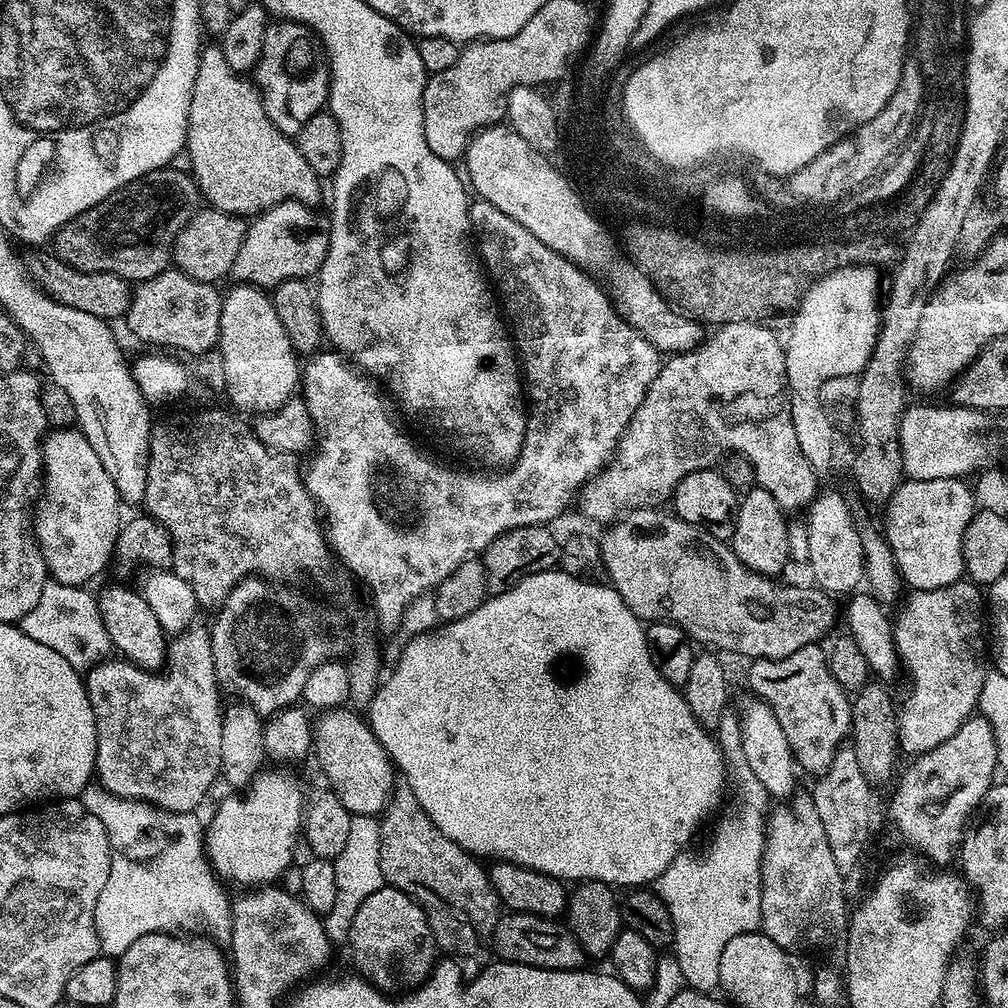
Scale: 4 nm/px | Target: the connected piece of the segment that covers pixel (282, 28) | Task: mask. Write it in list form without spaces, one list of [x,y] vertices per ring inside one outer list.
[[[277,19],[269,23],[266,38],[262,42],[262,54],[254,69],[254,83],[260,89],[270,122],[274,122],[274,126],[278,126],[282,134],[294,138],[298,130],[306,126],[308,119],[328,103],[328,61],[318,47],[312,29],[307,28],[305,24],[296,23],[295,20]]]

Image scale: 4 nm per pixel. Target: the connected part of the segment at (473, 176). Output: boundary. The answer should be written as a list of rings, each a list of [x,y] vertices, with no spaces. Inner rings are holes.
[[[501,122],[491,128],[481,128],[468,143],[468,151],[462,160],[468,163],[466,180],[471,191],[476,191],[475,195],[479,199],[489,200],[498,206],[502,214],[526,226],[526,230],[530,230],[534,238],[546,242],[550,250],[562,254],[580,268],[593,273],[604,272],[616,311],[662,354],[689,352],[701,343],[701,325],[693,317],[669,304],[653,288],[652,279],[645,276],[639,267],[625,262],[616,268],[612,261],[613,237],[604,233],[603,226],[596,221],[599,219],[593,213],[577,203],[578,194],[569,191],[569,177],[563,171],[560,173],[548,161],[551,159],[545,153],[535,152],[530,142],[526,142],[526,138],[522,138],[515,127],[507,128],[506,125]]]

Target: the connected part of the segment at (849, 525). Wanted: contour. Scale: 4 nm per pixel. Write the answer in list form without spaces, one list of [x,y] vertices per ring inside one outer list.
[[[821,491],[806,509],[808,515],[808,564],[812,567],[815,587],[829,594],[852,594],[864,580],[864,551],[861,529],[856,528],[852,514],[836,492]]]

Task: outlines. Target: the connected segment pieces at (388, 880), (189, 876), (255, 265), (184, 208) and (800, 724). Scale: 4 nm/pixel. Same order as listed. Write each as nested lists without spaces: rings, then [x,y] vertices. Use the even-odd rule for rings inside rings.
[[[406,783],[393,787],[392,798],[379,822],[384,884],[402,890],[415,900],[426,914],[441,953],[487,961],[493,955],[492,935],[500,921],[502,905],[485,865],[480,865],[483,863],[477,857],[434,826]]]
[[[99,786],[85,788],[82,793],[82,803],[86,806],[86,810],[90,810],[90,814],[94,814],[94,818],[98,818],[98,822],[102,822],[112,847],[110,878],[106,878],[106,886],[102,886],[102,894],[98,894],[98,906],[94,910],[94,926],[100,939],[100,950],[103,955],[109,958],[119,958],[127,948],[134,946],[134,942],[138,942],[138,938],[142,938],[151,932],[172,934],[179,930],[184,934],[207,934],[221,946],[227,945],[231,941],[232,900],[230,896],[224,893],[225,885],[221,883],[216,873],[212,871],[212,865],[206,855],[206,828],[202,820],[200,824],[199,815],[196,812],[167,812],[165,808],[155,808],[152,804],[145,804],[143,800],[127,800],[121,796],[111,796],[105,788]]]
[[[283,200],[281,204],[259,213],[247,225],[244,241],[231,268],[231,279],[241,284],[254,284],[261,290],[271,290],[287,280],[315,277],[328,253],[328,224],[316,211],[315,207],[297,200]]]
[[[173,166],[159,168],[146,174],[143,180],[135,180],[110,194],[98,206],[75,216],[64,225],[54,237],[54,254],[59,260],[79,272],[109,272],[118,274],[129,282],[143,282],[154,278],[173,263],[172,247],[180,231],[190,222],[190,218],[202,207],[200,188],[187,171]]]
[[[808,644],[802,650],[794,650],[786,658],[777,660],[752,660],[748,668],[748,684],[752,687],[751,695],[764,700],[770,706],[774,718],[778,718],[778,726],[782,726],[782,734],[786,734],[786,742],[790,742],[792,756],[801,769],[813,774],[825,772],[834,762],[834,754],[849,739],[852,731],[852,705],[849,693],[838,686],[836,679],[828,669],[828,657],[825,649],[816,644]]]

